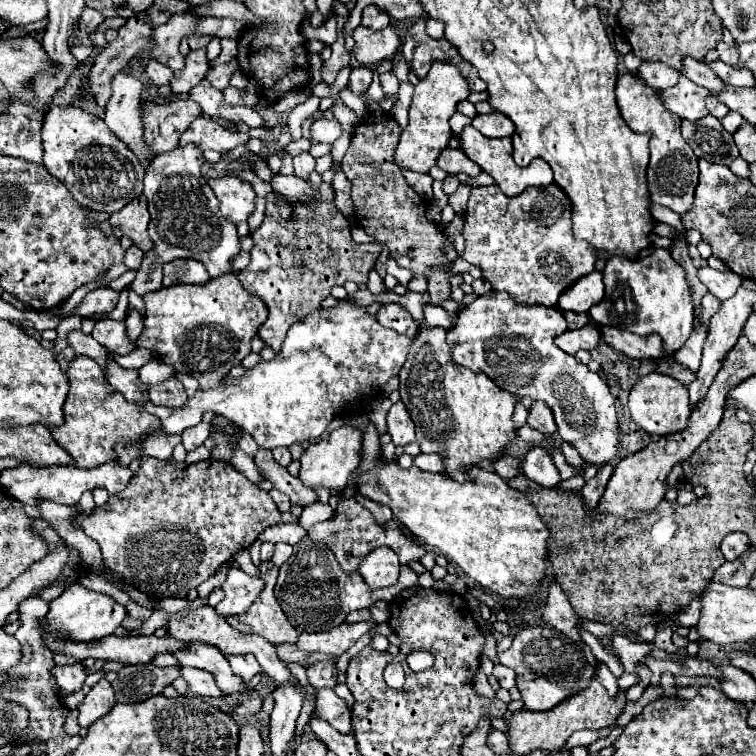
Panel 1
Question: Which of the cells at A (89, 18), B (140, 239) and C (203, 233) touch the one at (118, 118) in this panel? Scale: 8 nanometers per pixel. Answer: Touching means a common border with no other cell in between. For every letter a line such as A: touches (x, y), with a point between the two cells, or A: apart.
A: apart
B: apart
C: touches (152, 163)

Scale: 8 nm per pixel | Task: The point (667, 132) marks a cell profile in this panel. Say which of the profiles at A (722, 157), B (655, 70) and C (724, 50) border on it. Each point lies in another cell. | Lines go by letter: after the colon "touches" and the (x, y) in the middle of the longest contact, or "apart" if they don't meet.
A: touches (686, 140)
B: touches (644, 83)
C: apart

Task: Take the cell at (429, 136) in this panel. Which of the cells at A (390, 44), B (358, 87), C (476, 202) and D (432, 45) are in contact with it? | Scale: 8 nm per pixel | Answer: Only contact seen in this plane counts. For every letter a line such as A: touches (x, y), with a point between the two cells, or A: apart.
A: apart
B: apart
C: apart
D: touches (438, 60)

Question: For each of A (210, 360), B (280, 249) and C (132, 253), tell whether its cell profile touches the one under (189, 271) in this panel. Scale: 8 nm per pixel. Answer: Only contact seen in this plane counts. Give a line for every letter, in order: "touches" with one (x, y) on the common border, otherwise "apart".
A: touches (187, 283)
B: apart
C: apart

